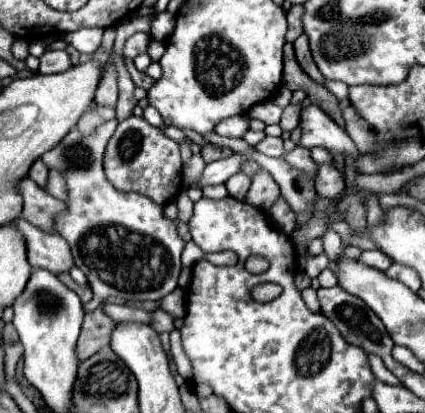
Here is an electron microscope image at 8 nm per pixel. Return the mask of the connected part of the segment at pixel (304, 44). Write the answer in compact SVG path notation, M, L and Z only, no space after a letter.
M305 33L299 35L293 45L295 45L297 61L299 61L299 65L303 67L303 71L305 71L311 79L315 79L317 83L323 83L325 77L319 73L319 69L317 69L315 63L313 63L313 55L311 55L311 49L309 49L309 39L307 39L307 35L305 35Z

